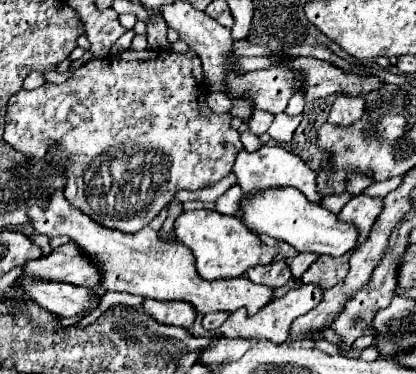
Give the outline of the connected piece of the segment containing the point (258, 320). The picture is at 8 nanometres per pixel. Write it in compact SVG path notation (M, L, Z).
M302 284L300 288L290 290L286 296L268 302L264 308L260 308L254 316L246 314L246 308L240 308L236 312L232 312L228 316L228 320L218 328L220 334L224 336L264 336L268 340L276 340L276 344L282 344L288 340L288 328L292 324L294 318L302 316L304 312L310 312L312 308L318 306L318 302L322 300L322 290L320 286L314 284Z

